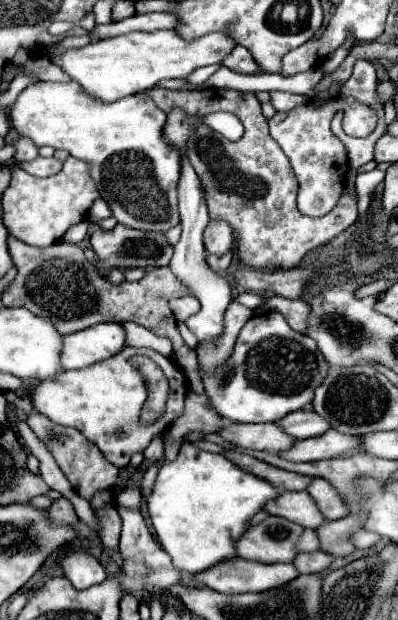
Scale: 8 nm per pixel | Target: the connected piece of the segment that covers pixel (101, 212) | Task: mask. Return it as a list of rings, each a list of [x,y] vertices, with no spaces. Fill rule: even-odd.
[[[97,198],[89,210],[89,216],[91,218],[109,218],[111,216],[111,210],[107,210],[107,202],[103,202],[101,198]]]

